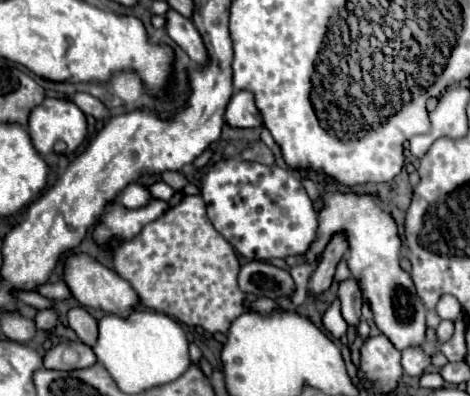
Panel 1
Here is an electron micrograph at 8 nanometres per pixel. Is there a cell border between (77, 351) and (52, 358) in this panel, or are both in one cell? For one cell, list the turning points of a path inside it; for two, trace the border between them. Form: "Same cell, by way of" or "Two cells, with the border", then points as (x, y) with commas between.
Same cell, by way of (64, 347)

